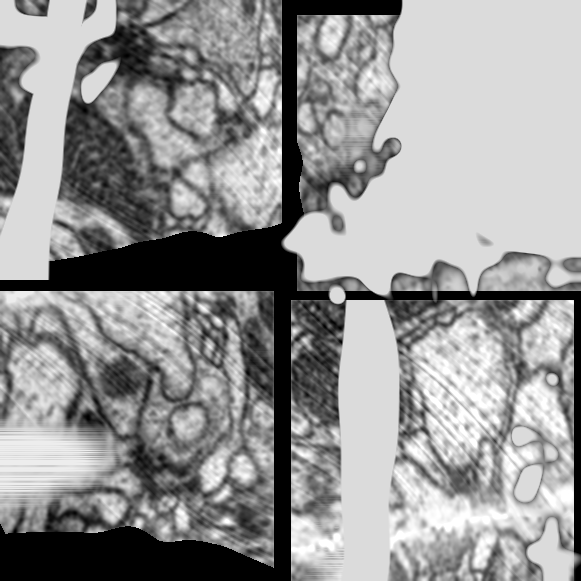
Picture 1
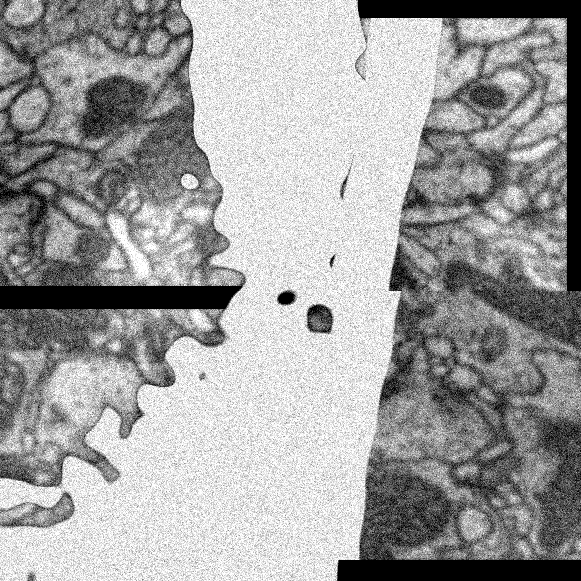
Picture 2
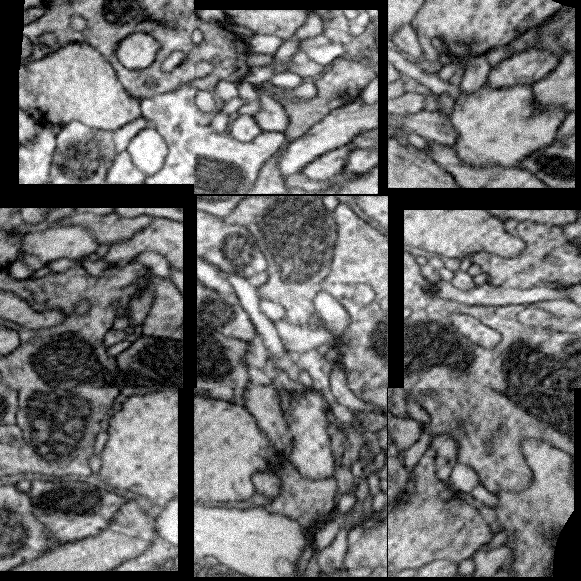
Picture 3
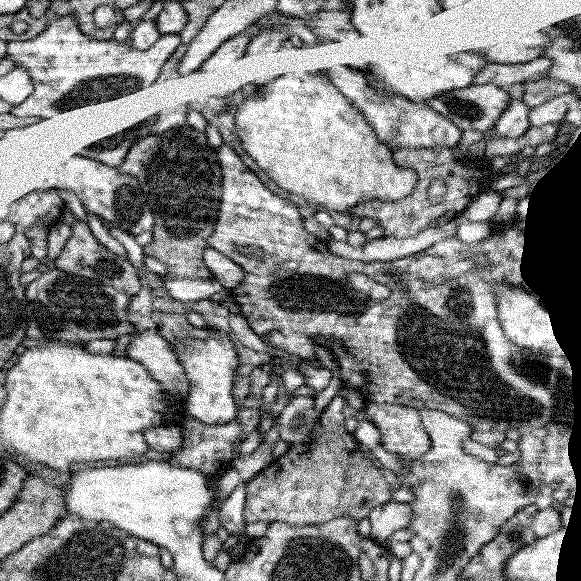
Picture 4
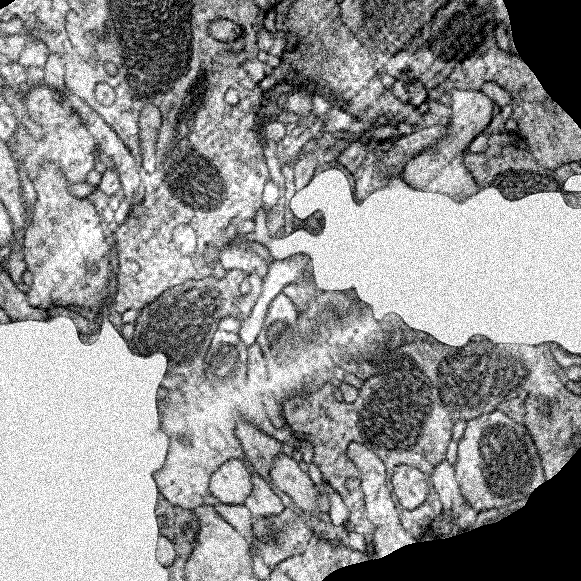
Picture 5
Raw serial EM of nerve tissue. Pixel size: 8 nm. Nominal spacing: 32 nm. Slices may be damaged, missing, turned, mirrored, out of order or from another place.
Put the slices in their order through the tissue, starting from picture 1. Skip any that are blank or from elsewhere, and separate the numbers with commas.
1, 4, 3, 2, 5

